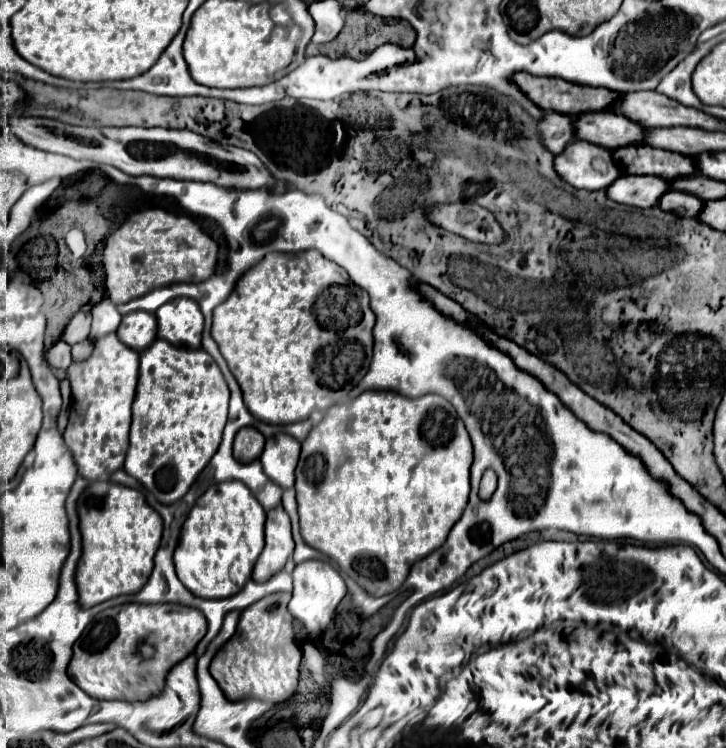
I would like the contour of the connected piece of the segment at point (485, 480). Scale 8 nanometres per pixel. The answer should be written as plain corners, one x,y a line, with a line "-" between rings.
488,469
482,475
482,483
480,483
480,499
490,499
490,495
496,489
496,473
492,469

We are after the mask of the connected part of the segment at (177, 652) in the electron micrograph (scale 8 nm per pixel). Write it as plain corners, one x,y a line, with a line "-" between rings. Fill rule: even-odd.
126,603
102,611
74,643
70,679
100,701
148,701
164,689
168,671
188,657
206,635
206,617
184,605

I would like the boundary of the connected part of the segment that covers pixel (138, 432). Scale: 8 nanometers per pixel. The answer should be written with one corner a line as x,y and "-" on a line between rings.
156,339
150,347
146,347
146,351
140,353
140,379
132,405
130,447
126,453
124,471
138,479
164,505
182,499
220,445
228,417
228,395
230,393
218,365
204,349
190,351
184,347
174,347
164,339

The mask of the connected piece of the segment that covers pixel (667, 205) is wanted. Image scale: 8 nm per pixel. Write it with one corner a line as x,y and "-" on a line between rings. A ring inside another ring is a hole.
668,191
660,197
658,207
664,211
670,211
670,213
676,213
680,217
694,217
694,213
700,211
702,201
694,195
686,195
680,191

